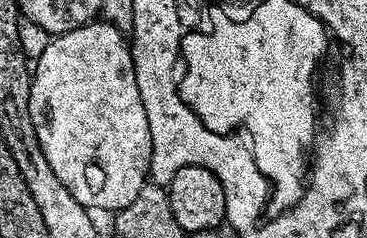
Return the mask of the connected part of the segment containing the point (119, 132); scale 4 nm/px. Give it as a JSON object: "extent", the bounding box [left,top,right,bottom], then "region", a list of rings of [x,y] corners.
{"extent":[31,20,151,212],"region":[[[94,20],[66,34],[50,37],[47,48],[32,67],[31,124],[35,124],[35,136],[41,145],[51,172],[63,180],[63,188],[90,211],[116,212],[127,208],[139,188],[149,178],[151,160],[151,128],[147,124],[148,112],[139,96],[139,84],[135,84],[135,64],[131,42],[119,28],[104,20]]]}

